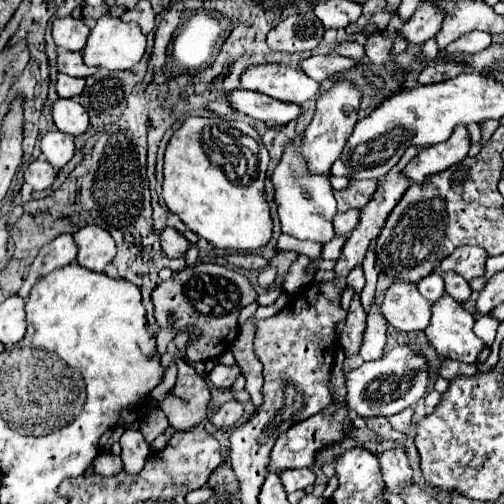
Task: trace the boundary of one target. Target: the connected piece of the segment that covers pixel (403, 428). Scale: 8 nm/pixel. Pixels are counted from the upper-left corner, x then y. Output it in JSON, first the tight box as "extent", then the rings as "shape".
{"extent":[389,408,413,432],"shape":[[[407,408],[405,412],[399,412],[395,416],[389,416],[389,422],[393,424],[393,428],[397,428],[399,432],[407,432],[411,428],[411,418],[413,418],[413,408]]]}

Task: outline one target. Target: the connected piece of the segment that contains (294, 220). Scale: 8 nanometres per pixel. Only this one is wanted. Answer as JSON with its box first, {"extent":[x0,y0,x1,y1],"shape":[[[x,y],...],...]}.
{"extent":[273,138,337,244],"shape":[[[295,138],[293,144],[285,148],[285,154],[273,172],[281,230],[283,234],[295,236],[299,240],[313,240],[319,244],[327,244],[335,238],[333,218],[337,214],[337,202],[333,198],[333,188],[329,180],[321,180],[319,176],[309,176],[309,172],[305,172],[305,164],[301,164],[301,156],[297,156],[299,146],[301,138]]]}

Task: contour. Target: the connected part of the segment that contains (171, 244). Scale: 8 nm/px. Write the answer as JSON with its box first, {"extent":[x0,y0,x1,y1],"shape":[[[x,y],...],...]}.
{"extent":[161,226,189,258],"shape":[[[167,226],[161,234],[161,248],[169,258],[181,258],[189,250],[189,242],[181,232]]]}

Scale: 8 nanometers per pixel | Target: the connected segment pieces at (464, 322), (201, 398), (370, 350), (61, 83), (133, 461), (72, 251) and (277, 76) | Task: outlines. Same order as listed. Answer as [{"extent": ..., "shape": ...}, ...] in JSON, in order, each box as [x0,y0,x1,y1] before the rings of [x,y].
[{"extent":[425,296,485,364],"shape":[[[443,296],[433,304],[433,318],[425,328],[425,334],[441,356],[473,364],[485,348],[485,342],[475,336],[473,324],[473,314],[469,314],[451,296]]]},{"extent":[161,360,211,432],"shape":[[[177,360],[177,368],[177,384],[173,394],[165,396],[161,408],[175,430],[187,432],[207,420],[211,394],[205,378],[199,376],[191,364]]]},{"extent":[361,304,385,361],"shape":[[[373,304],[369,316],[367,316],[367,328],[363,334],[363,346],[361,346],[361,358],[364,361],[377,360],[383,356],[383,346],[385,346],[385,318],[379,314],[377,306]]]},{"extent":[57,74,85,98],"shape":[[[59,74],[57,80],[57,94],[61,98],[77,98],[85,90],[85,80],[83,78],[73,78],[67,74]]]},{"extent":[121,430,151,476],"shape":[[[125,430],[121,436],[121,460],[123,460],[123,474],[135,476],[143,470],[151,448],[145,442],[139,430]]]},{"extent":[19,234,77,298],"shape":[[[71,234],[59,236],[59,238],[55,238],[53,242],[45,244],[45,246],[39,250],[37,258],[33,260],[31,270],[29,270],[25,282],[23,282],[23,286],[21,286],[19,290],[19,296],[27,298],[29,292],[31,292],[31,288],[35,286],[35,282],[37,282],[39,278],[47,276],[49,272],[53,272],[53,270],[57,270],[57,268],[63,268],[63,266],[71,264],[71,262],[75,260],[75,254],[77,254],[77,248],[75,248],[75,244],[73,244],[73,236],[71,236]]]},{"extent":[241,64,321,104],"shape":[[[285,64],[249,66],[241,74],[241,88],[255,90],[293,104],[305,104],[321,94],[319,82],[315,82],[295,66]]]}]

